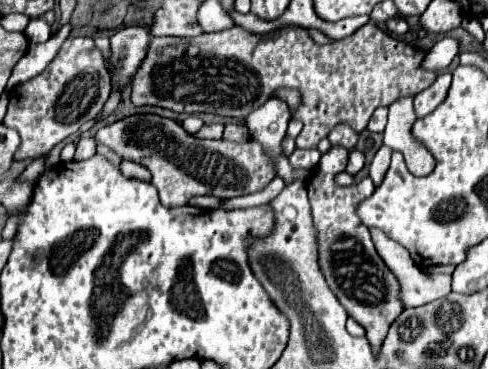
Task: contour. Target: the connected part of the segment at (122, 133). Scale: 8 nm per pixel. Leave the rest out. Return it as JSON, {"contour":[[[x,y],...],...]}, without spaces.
{"contour":[[[141,114],[141,116],[129,116],[129,118],[123,118],[115,124],[109,124],[109,126],[103,126],[97,136],[95,136],[97,144],[107,144],[109,148],[113,148],[117,154],[123,156],[123,160],[133,160],[133,162],[139,162],[143,166],[147,166],[153,174],[153,184],[157,186],[159,190],[159,196],[161,196],[161,202],[169,208],[173,206],[187,206],[191,198],[195,196],[215,196],[215,198],[221,198],[221,200],[229,200],[229,198],[235,198],[235,196],[243,196],[243,194],[251,194],[251,192],[257,192],[257,190],[263,190],[275,176],[277,176],[277,170],[275,170],[275,164],[273,160],[265,154],[263,146],[249,138],[247,142],[231,142],[231,140],[199,140],[191,134],[187,134],[175,120],[169,120],[169,118],[161,118],[161,116],[155,116],[155,114]]]}

